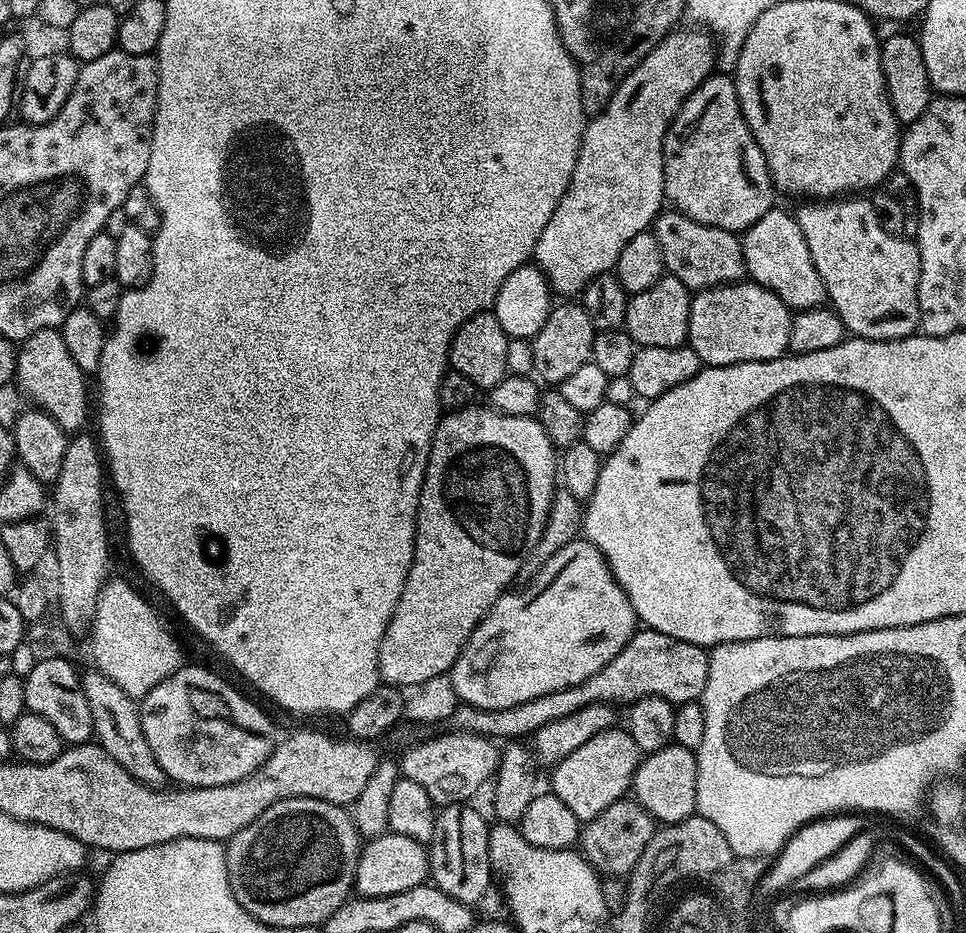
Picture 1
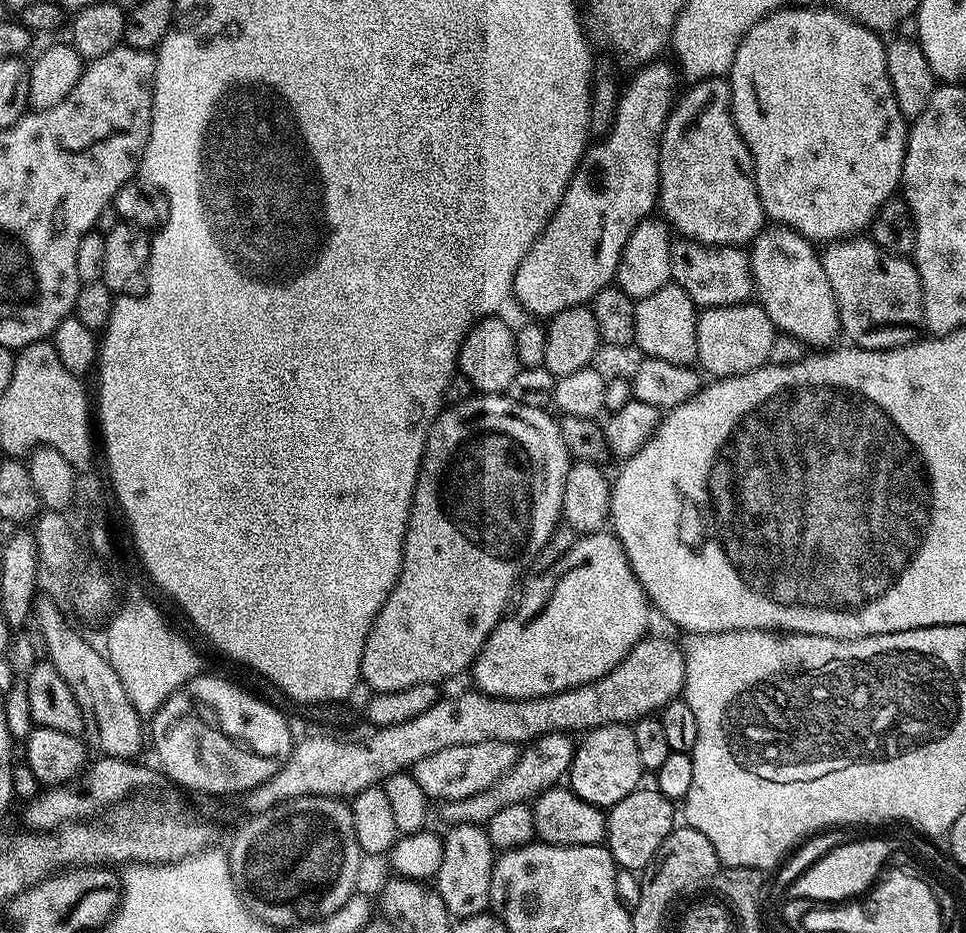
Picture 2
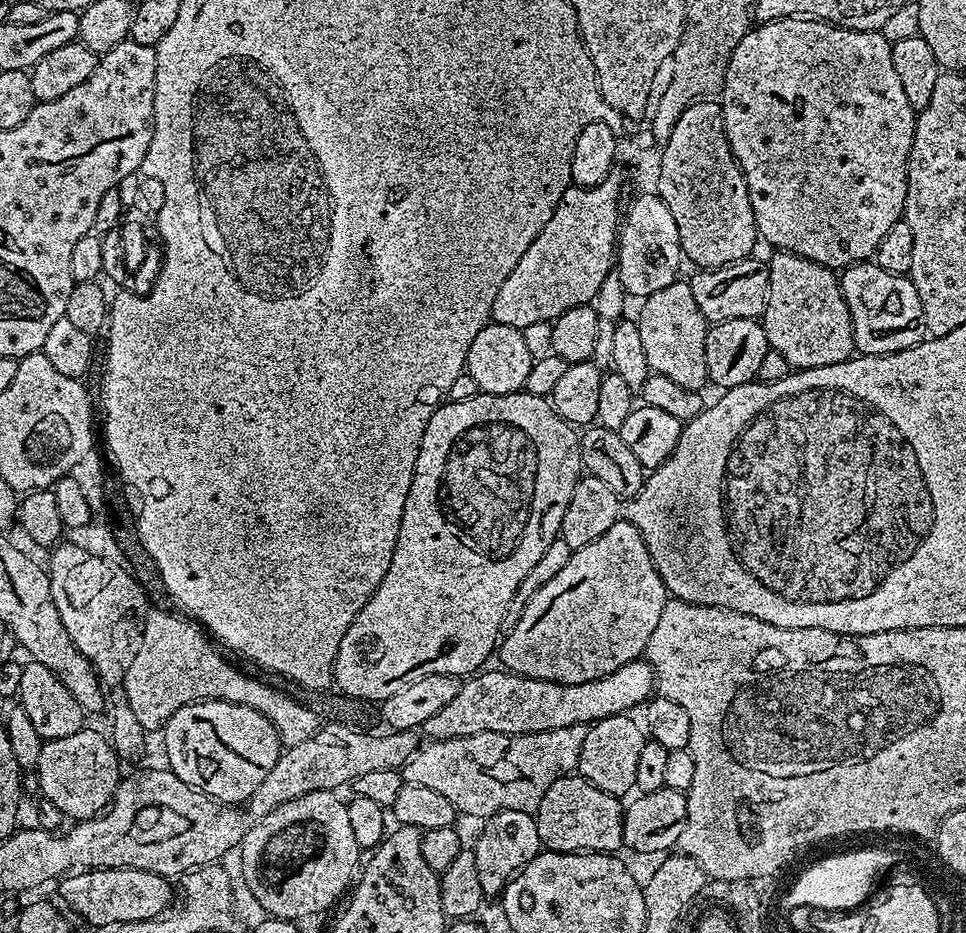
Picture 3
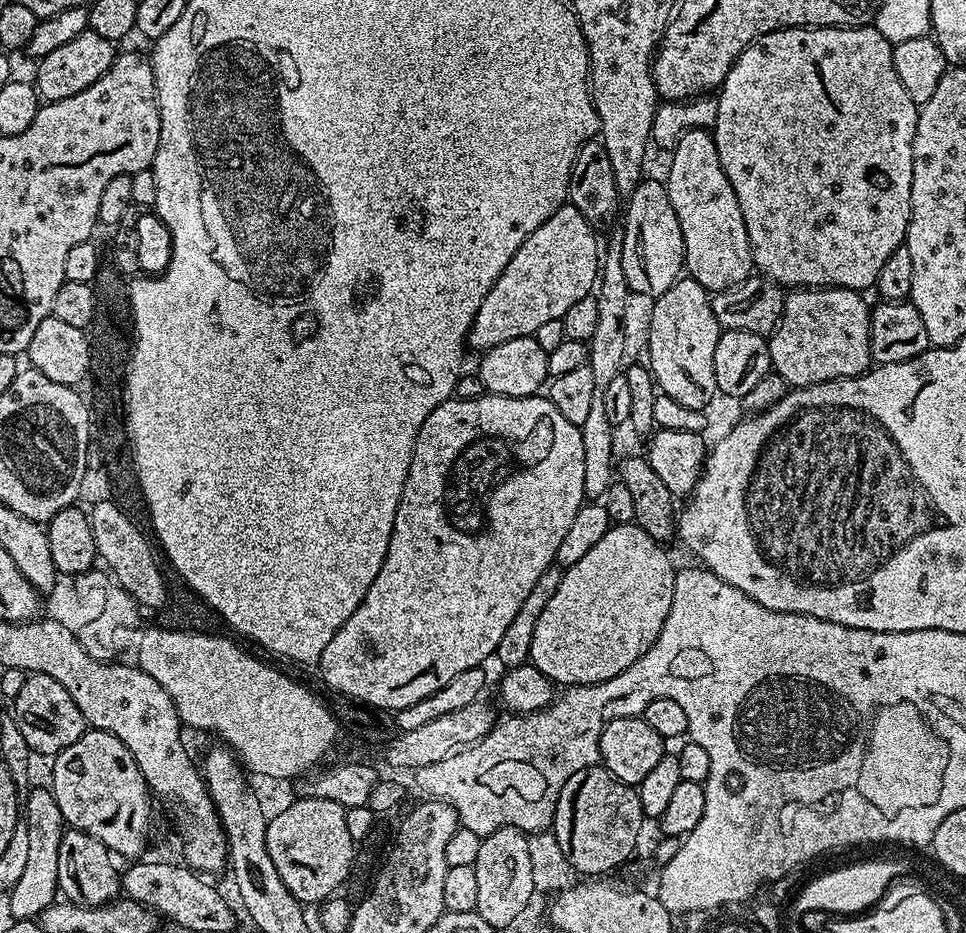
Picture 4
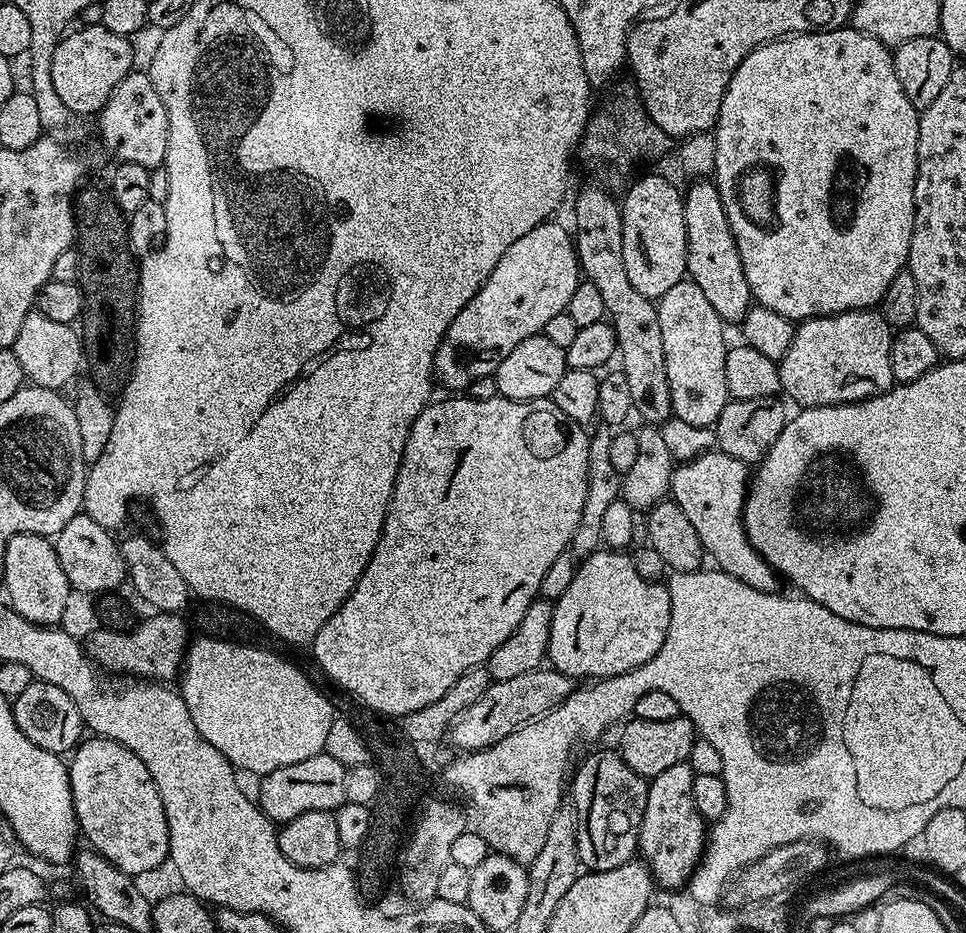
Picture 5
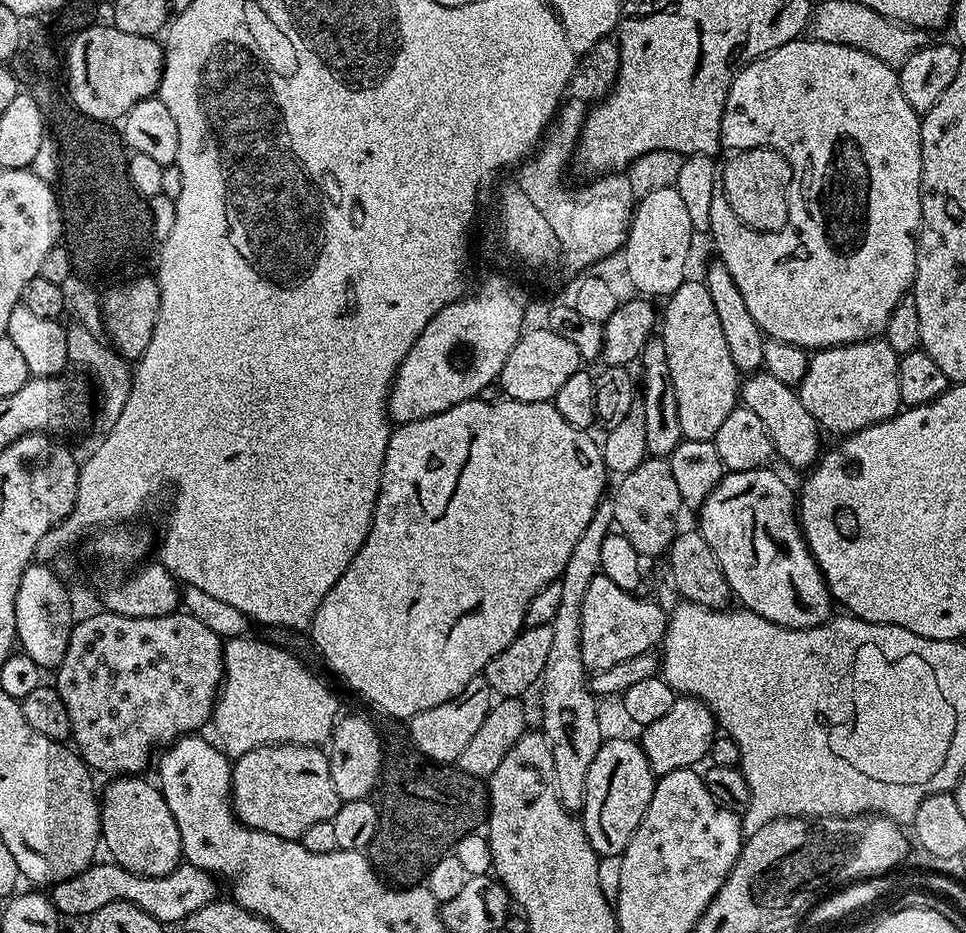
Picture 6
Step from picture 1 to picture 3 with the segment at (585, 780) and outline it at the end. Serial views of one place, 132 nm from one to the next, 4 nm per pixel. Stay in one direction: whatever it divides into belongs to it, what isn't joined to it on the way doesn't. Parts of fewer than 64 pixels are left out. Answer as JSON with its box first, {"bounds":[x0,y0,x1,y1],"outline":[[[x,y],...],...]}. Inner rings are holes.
{"bounds":[578,714,646,797],"outline":[[[628,714],[602,718],[584,734],[578,765],[579,775],[598,786],[598,790],[606,790],[612,796],[623,797],[624,792],[631,793],[636,786],[638,758],[642,755],[646,732],[639,723],[636,725],[632,718]]]}

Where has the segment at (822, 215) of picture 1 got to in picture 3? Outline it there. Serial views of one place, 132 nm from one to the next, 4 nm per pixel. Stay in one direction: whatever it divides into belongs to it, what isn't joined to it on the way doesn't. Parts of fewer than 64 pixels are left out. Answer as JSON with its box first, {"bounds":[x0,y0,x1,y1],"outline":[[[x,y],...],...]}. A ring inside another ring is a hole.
{"bounds":[838,262,928,356],"outline":[[[874,262],[851,264],[838,276],[840,289],[850,310],[856,352],[862,356],[885,356],[918,346],[928,336],[922,314],[922,298],[908,276],[890,274]]]}

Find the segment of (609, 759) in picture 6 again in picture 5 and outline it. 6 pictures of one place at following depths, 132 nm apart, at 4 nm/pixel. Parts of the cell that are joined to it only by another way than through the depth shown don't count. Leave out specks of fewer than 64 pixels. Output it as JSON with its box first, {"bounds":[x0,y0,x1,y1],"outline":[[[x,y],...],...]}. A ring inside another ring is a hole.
{"bounds":[570,750,649,870],"outline":[[[616,750],[586,757],[574,776],[575,772],[570,780],[570,799],[578,814],[578,858],[585,869],[614,870],[637,855],[649,781],[630,770]]]}

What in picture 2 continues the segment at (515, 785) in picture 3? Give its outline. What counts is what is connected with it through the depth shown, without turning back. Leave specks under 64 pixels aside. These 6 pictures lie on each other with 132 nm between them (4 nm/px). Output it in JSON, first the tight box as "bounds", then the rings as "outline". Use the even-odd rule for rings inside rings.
{"bounds":[410,740,517,801],"outline":[[[497,740],[466,746],[450,746],[446,750],[438,750],[438,754],[430,754],[430,758],[422,758],[422,762],[412,767],[410,775],[433,801],[457,800],[489,788],[499,776],[510,770],[517,755],[517,745]]]}

